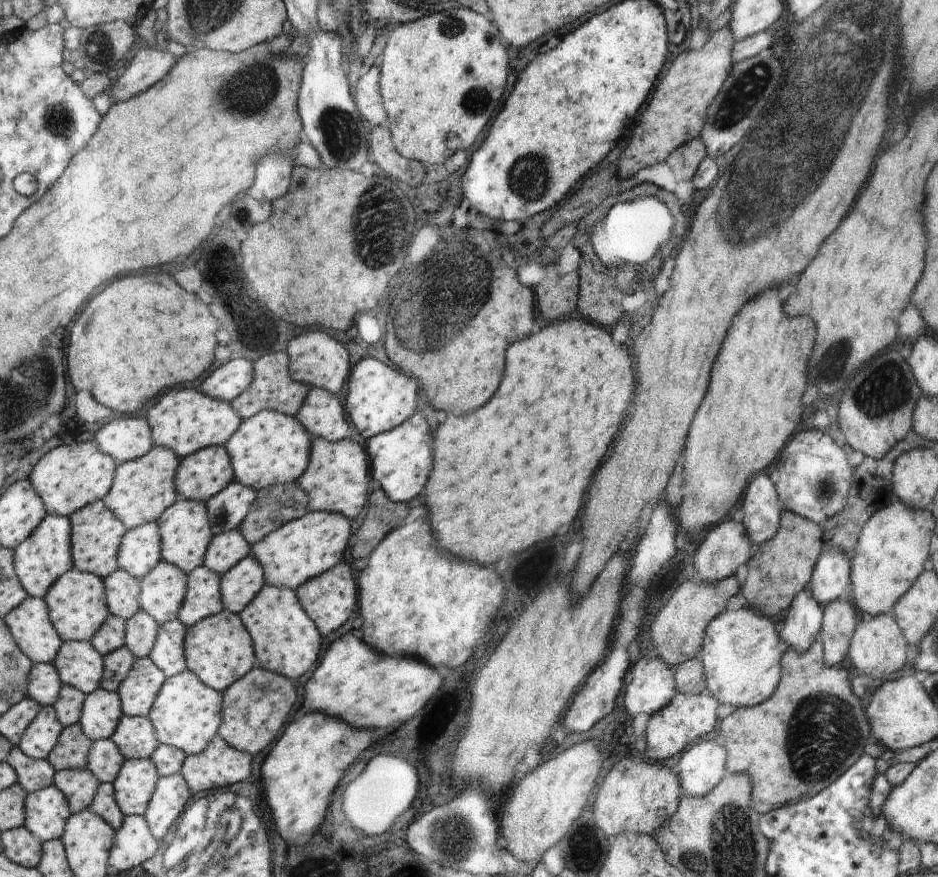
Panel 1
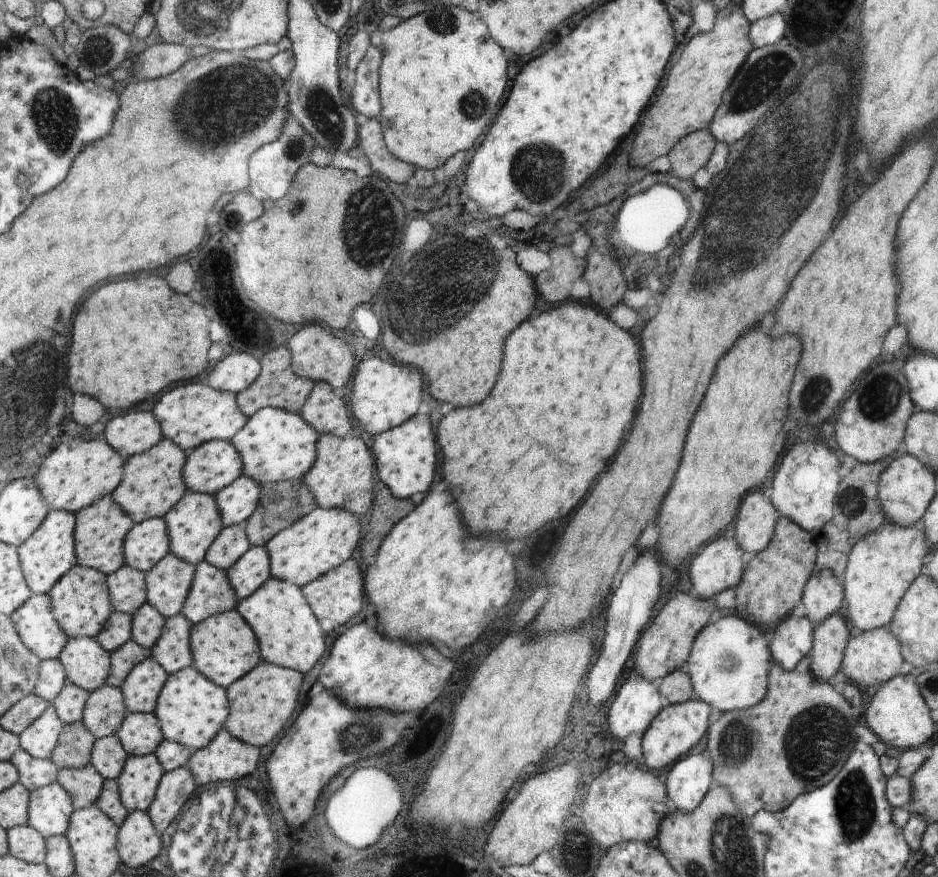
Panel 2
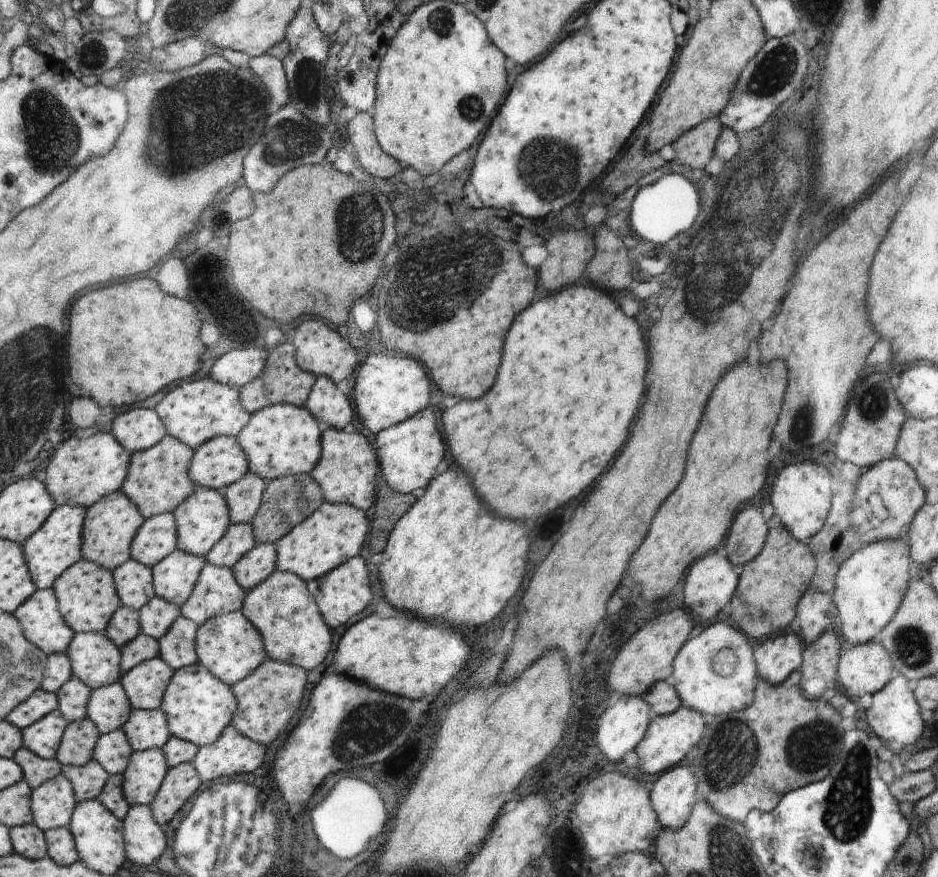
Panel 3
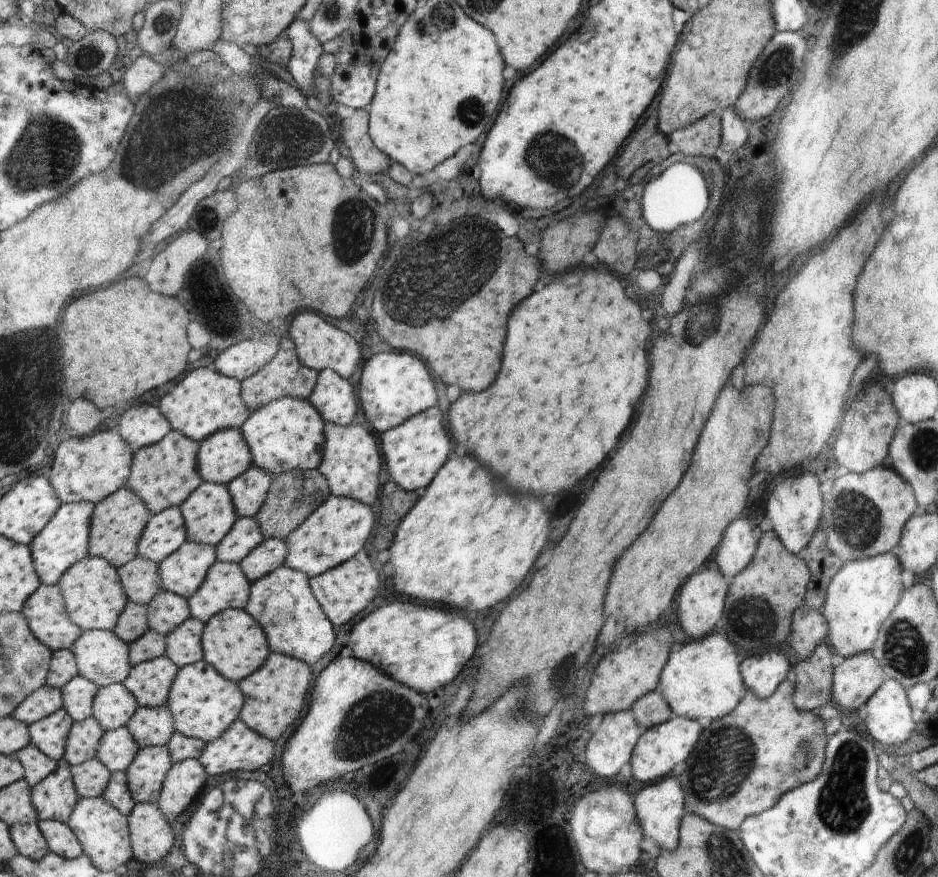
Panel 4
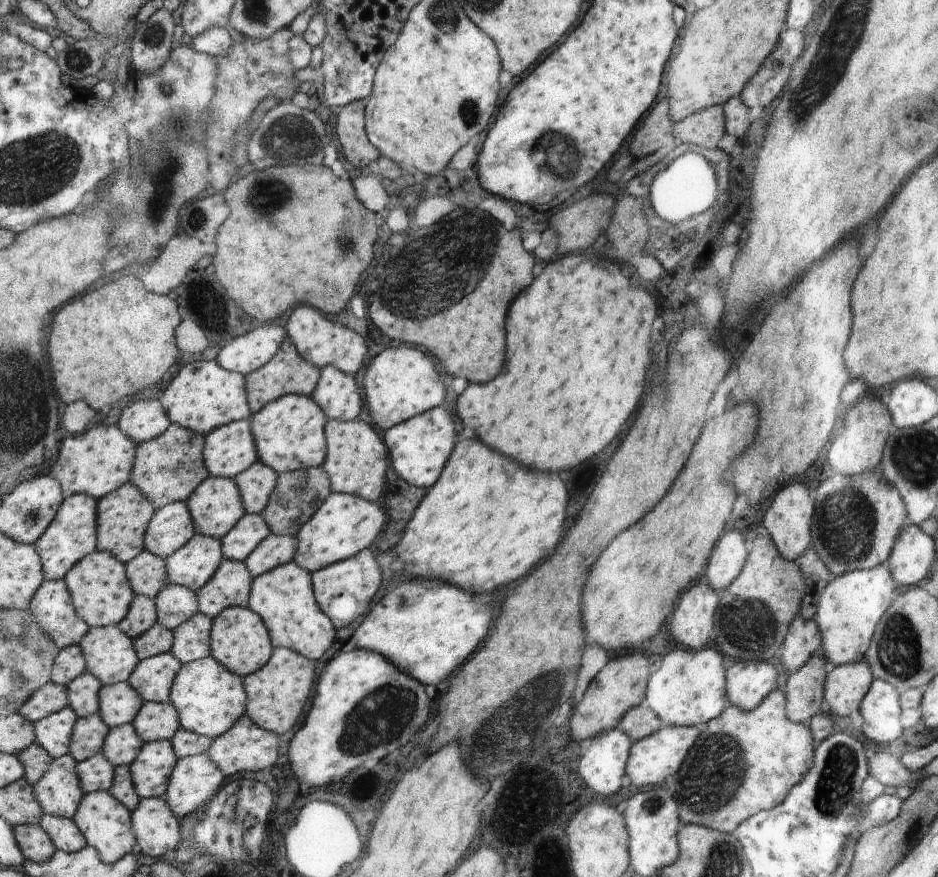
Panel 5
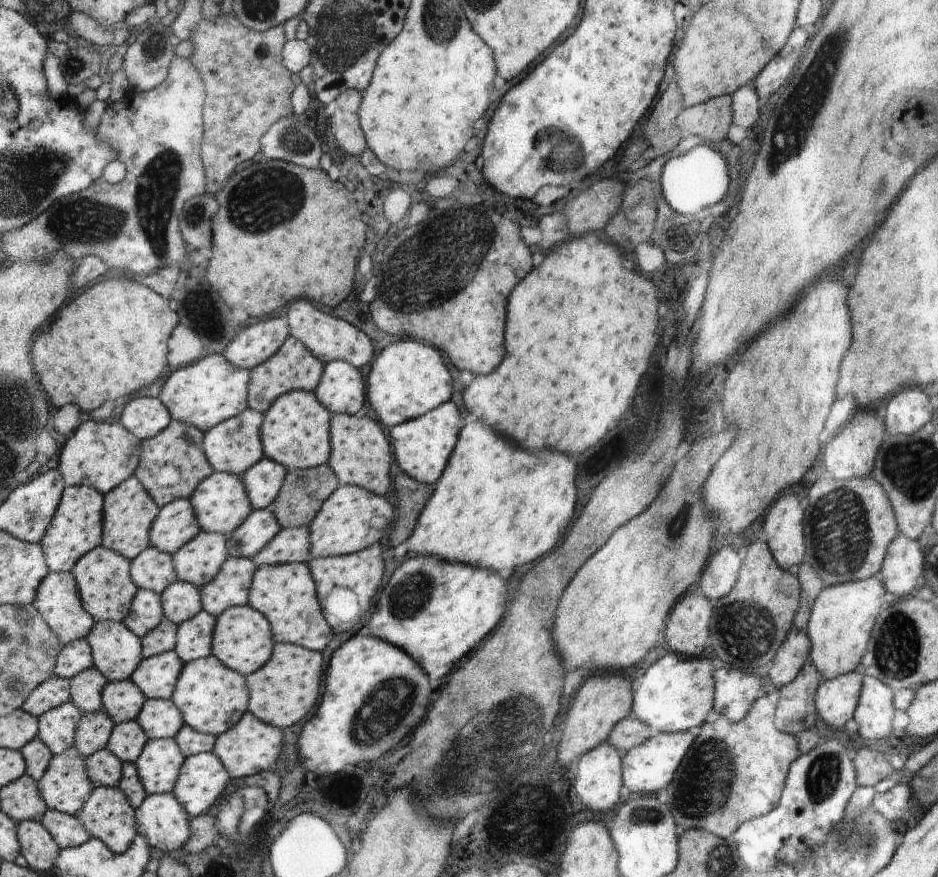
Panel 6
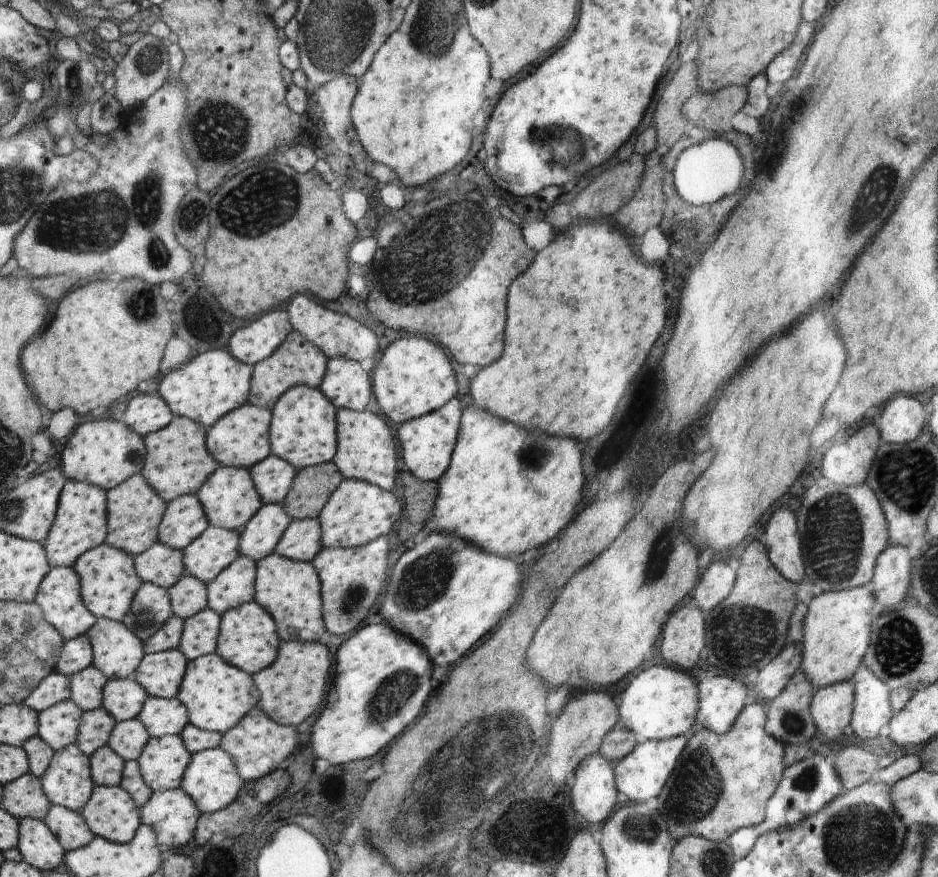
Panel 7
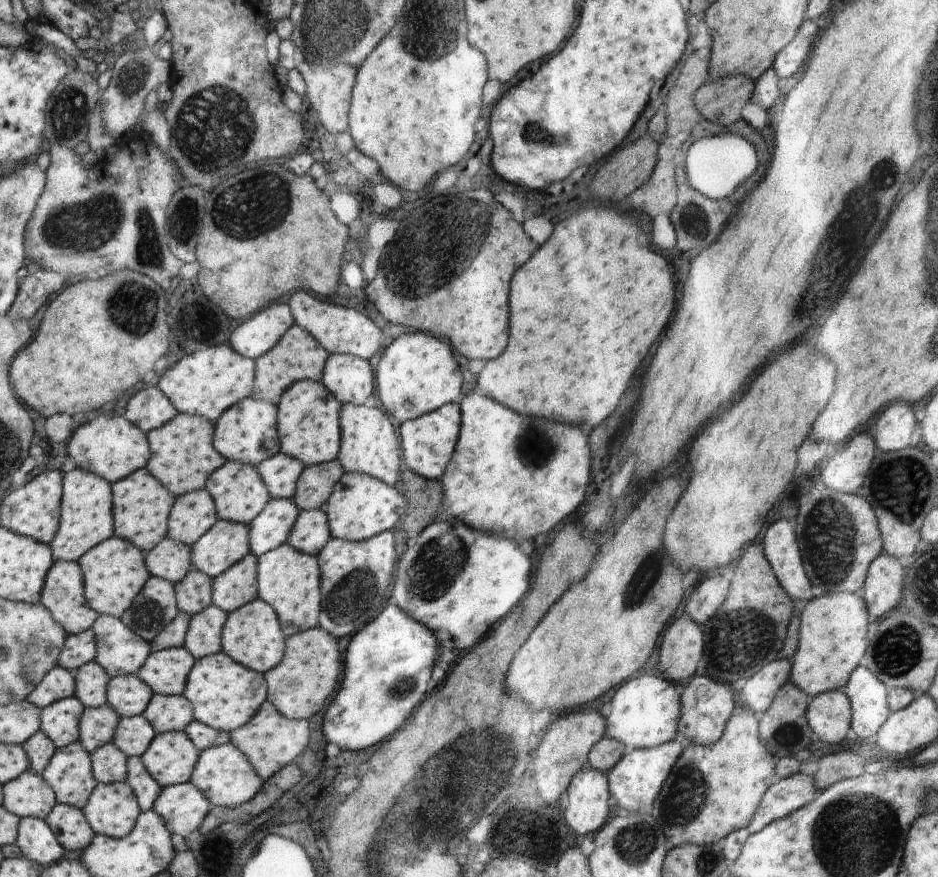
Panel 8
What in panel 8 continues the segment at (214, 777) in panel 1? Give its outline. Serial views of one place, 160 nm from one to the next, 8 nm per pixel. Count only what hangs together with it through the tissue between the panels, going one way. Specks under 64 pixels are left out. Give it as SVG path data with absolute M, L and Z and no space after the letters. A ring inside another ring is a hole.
M266 702L266 706L261 706L261 708L262 710L258 709L252 720L242 725L240 729L233 730L230 736L231 743L245 754L254 772L265 781L284 768L286 764L292 763L298 754L302 754L308 744L308 736L312 735L308 732L306 719L288 720L270 702Z

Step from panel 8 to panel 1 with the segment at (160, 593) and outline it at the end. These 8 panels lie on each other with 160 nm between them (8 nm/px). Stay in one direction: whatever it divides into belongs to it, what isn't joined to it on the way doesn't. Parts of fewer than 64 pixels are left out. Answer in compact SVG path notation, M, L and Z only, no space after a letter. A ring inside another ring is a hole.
M110 615L109 620L91 640L96 650L105 657L126 645L128 625L128 620L124 617Z

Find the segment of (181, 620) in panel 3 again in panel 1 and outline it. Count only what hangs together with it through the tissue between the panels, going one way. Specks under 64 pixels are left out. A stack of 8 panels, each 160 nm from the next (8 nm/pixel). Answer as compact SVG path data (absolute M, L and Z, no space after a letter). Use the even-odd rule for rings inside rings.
M178 619L161 624L161 632L151 657L166 676L174 677L188 670L185 663L186 636L188 627Z

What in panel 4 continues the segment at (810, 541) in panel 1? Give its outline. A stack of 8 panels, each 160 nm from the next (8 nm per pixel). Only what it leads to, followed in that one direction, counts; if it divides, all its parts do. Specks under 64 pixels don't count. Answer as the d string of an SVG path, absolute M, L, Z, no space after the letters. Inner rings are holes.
M770 530L762 546L758 546L758 558L753 558L748 570L734 578L734 590L730 590L730 602L726 602L726 618L720 632L734 638L734 646L756 655L780 648L790 632L792 612L805 605L810 580L807 562L790 553L778 534Z

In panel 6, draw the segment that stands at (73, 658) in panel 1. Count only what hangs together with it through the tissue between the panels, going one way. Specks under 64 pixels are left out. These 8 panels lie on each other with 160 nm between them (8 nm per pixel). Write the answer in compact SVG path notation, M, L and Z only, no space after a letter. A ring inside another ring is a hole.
M97 621L87 639L93 646L95 667L112 682L132 679L145 660L143 638L125 622Z

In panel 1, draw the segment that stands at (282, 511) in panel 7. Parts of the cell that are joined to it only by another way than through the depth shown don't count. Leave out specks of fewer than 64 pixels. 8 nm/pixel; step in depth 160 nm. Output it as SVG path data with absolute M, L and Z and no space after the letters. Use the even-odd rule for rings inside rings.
M239 529L213 535L203 565L223 575L251 554L252 546Z

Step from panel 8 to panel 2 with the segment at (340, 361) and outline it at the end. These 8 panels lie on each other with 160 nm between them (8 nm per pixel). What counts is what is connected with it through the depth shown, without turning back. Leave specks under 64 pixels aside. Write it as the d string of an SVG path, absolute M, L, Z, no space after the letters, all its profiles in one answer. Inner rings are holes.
M324 381L313 386L300 415L319 435L332 434L344 438L352 432L346 404L334 394L333 386Z

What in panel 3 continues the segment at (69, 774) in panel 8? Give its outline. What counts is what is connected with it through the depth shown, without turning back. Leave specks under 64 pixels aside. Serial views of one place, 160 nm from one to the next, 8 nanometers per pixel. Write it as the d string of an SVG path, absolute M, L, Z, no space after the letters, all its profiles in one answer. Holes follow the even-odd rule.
M62 772L33 791L35 823L45 831L70 827L78 804L74 784Z

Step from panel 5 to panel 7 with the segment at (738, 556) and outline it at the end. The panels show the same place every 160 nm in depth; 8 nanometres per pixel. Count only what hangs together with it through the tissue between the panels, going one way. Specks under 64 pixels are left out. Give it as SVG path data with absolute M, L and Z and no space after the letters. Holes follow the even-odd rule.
M712 562L702 574L702 582L698 582L698 590L694 590L694 600L702 610L714 608L718 602L722 602L736 580L736 572L724 564L724 562Z

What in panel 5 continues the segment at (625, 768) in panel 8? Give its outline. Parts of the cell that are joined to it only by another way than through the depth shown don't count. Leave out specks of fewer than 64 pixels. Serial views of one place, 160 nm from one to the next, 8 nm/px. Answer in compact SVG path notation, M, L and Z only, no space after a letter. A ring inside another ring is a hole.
M664 724L656 733L639 740L631 750L629 764L627 766L628 784L638 786L644 790L646 786L664 782L672 772L678 772L680 764L684 762L688 750L694 746L698 738L696 726L678 726Z

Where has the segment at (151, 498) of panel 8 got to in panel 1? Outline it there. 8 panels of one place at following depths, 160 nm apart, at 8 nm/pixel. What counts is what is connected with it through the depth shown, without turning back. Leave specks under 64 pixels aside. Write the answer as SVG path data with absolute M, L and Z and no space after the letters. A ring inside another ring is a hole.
M104 499L74 513L71 521L73 522L73 555L76 569L97 574L105 579L121 568L119 559L121 546L130 528L113 510L110 510Z

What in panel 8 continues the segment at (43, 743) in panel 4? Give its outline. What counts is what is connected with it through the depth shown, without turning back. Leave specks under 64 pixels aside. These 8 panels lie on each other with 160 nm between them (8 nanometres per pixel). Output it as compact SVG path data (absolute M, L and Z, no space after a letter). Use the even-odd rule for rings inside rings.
M73 696L43 709L42 731L56 743L58 749L66 748L81 740L81 722L87 706Z

